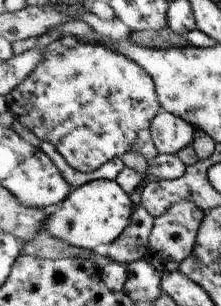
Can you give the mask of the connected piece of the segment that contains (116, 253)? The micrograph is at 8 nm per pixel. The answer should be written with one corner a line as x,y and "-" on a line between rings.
142,205
138,206
120,238
108,244
107,257
124,265
145,258
151,252
148,242
154,220

